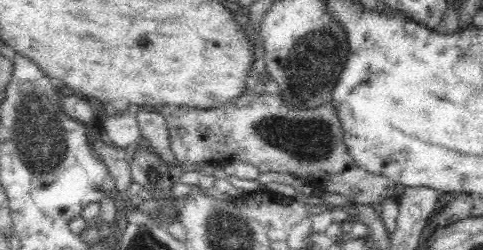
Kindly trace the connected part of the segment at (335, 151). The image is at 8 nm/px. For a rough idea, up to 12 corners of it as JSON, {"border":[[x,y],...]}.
{"border":[[249,84],[210,109],[166,104],[178,165],[242,161],[354,206],[397,184],[354,162],[331,101]]}

